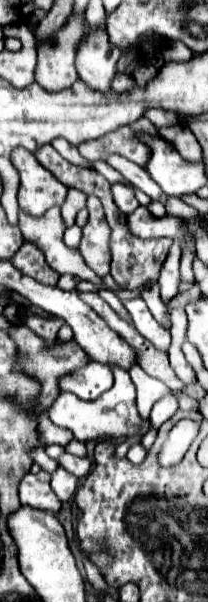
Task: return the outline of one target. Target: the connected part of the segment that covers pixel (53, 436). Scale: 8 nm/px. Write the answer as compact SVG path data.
M41 411L39 413L39 437L47 443L47 445L60 445L65 447L73 438L73 434L69 429L57 427L49 421L47 413Z

